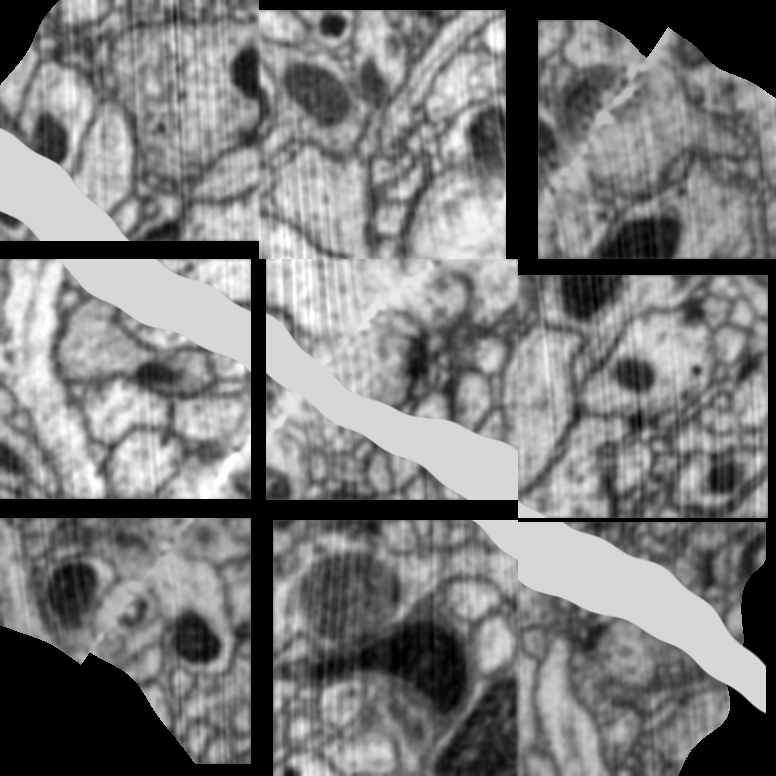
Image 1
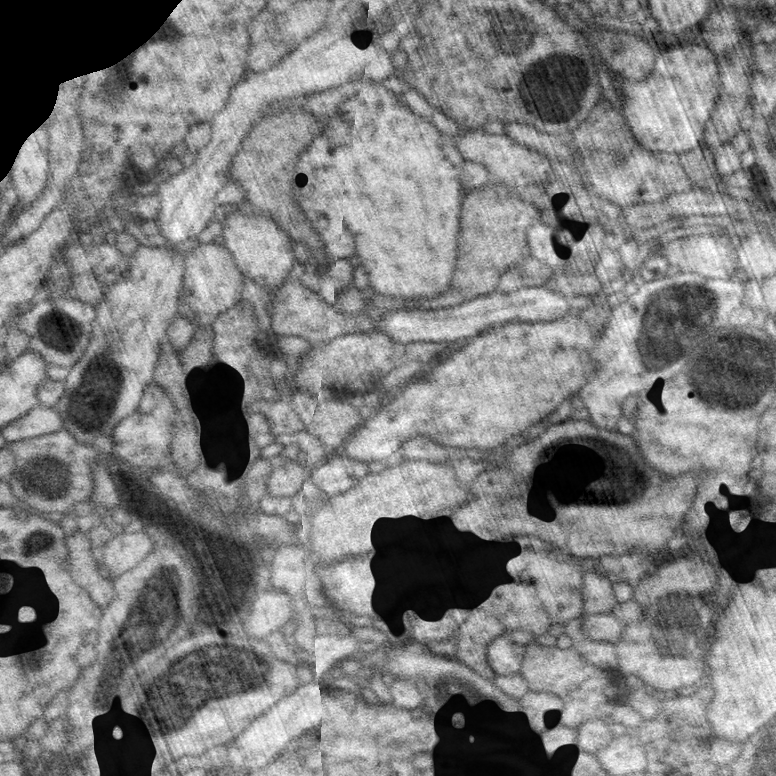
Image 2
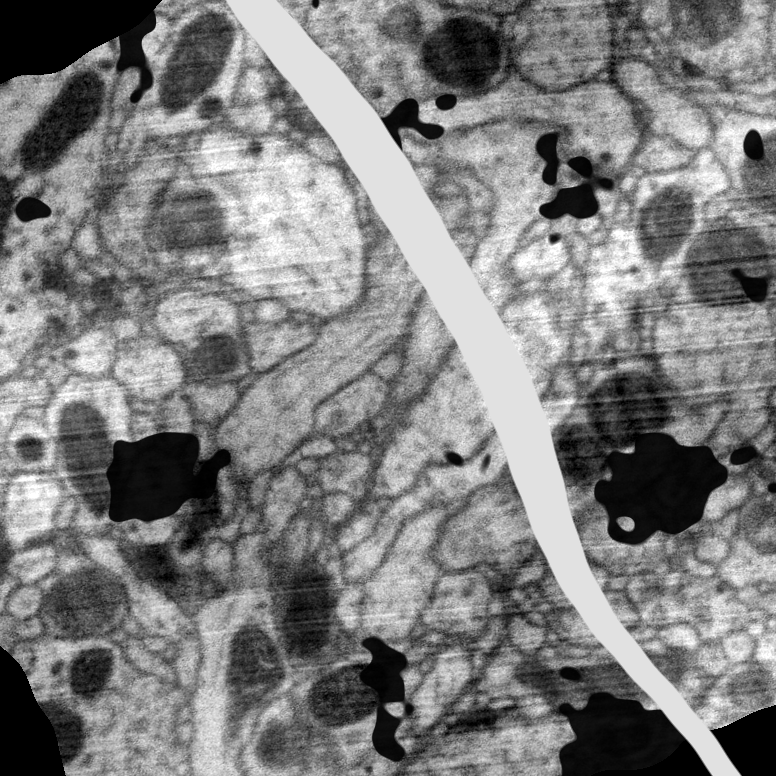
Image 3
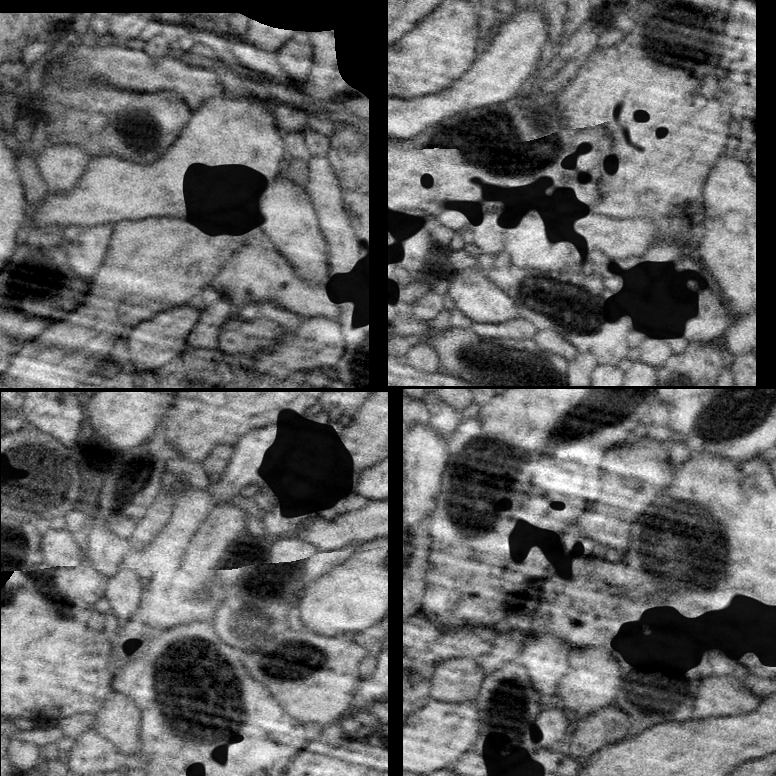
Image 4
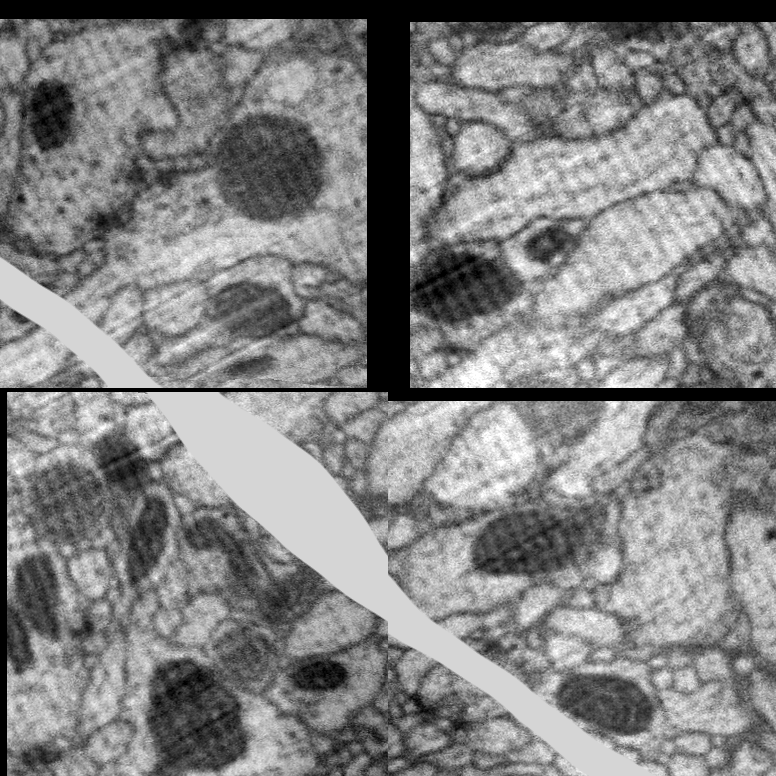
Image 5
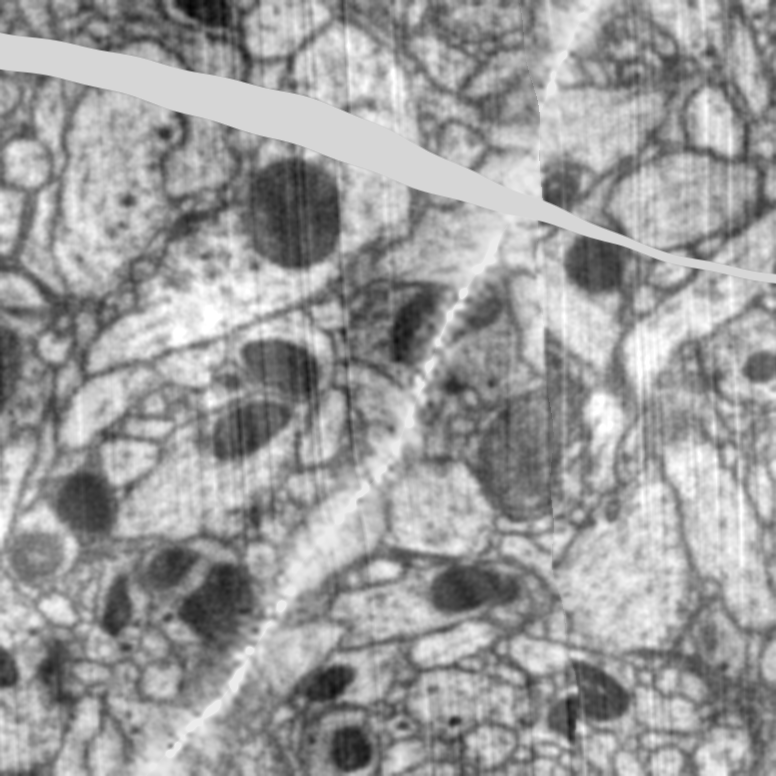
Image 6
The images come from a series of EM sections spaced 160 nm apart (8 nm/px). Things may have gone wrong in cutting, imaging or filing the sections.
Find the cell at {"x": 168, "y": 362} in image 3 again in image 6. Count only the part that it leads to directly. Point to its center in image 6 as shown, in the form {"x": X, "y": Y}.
{"x": 196, "y": 367}

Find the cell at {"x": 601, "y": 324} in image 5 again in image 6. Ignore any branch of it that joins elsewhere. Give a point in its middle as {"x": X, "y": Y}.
{"x": 669, "y": 273}

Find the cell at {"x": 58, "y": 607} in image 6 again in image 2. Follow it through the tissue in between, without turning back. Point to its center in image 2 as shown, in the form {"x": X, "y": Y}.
{"x": 83, "y": 558}

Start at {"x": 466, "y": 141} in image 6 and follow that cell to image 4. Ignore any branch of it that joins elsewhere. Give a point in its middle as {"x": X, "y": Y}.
{"x": 63, "y": 167}

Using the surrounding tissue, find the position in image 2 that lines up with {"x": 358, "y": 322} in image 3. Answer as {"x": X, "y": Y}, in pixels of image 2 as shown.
{"x": 410, "y": 289}

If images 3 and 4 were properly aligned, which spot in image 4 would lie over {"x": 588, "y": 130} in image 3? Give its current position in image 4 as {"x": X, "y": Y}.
{"x": 222, "y": 245}

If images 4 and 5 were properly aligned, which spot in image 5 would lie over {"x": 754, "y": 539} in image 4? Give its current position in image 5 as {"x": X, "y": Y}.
{"x": 338, "y": 154}

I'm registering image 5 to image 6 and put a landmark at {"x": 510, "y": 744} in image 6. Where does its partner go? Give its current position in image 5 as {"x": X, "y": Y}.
{"x": 516, "y": 755}

